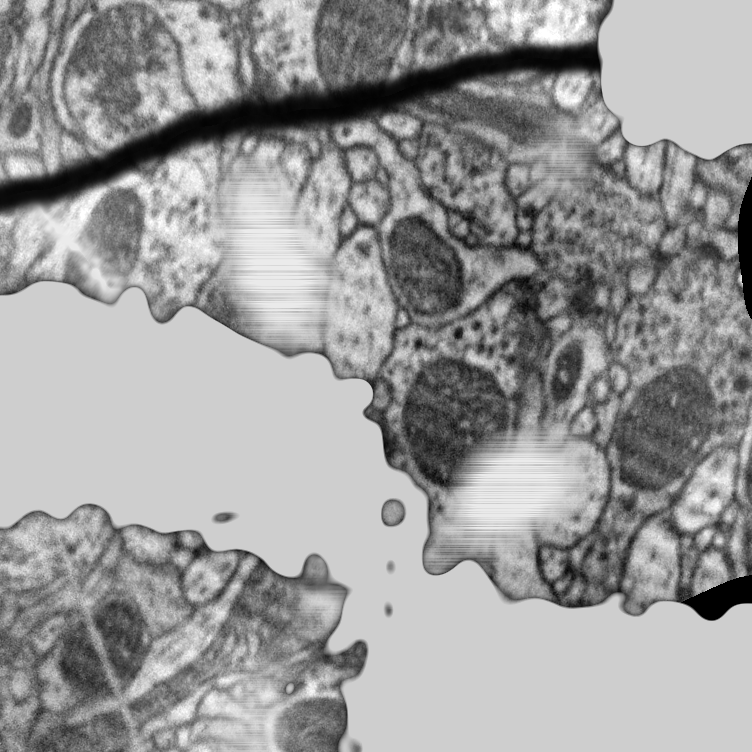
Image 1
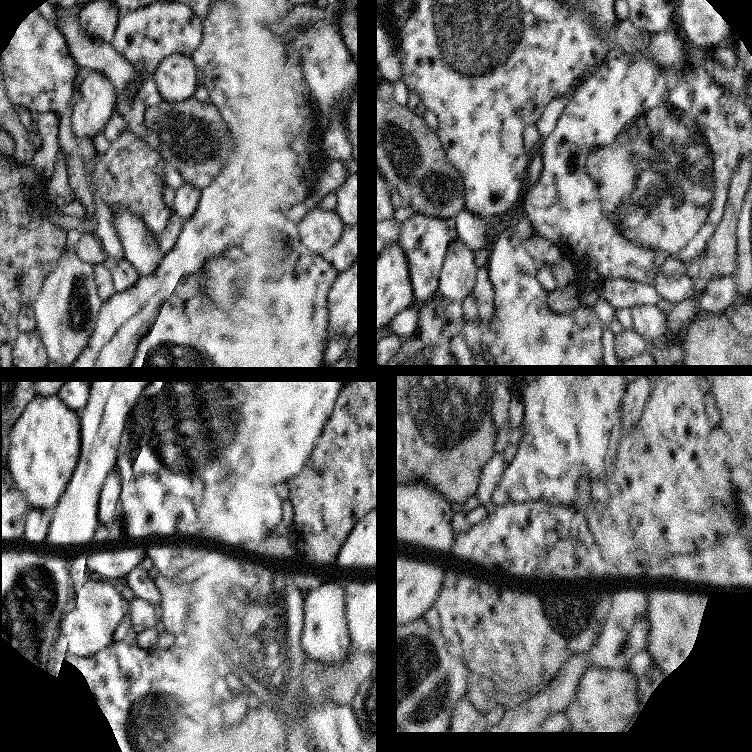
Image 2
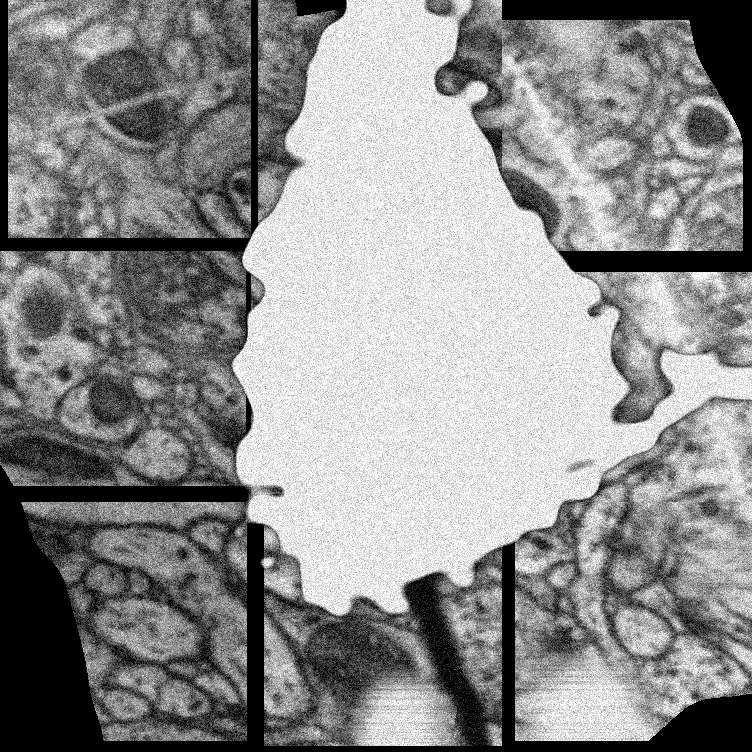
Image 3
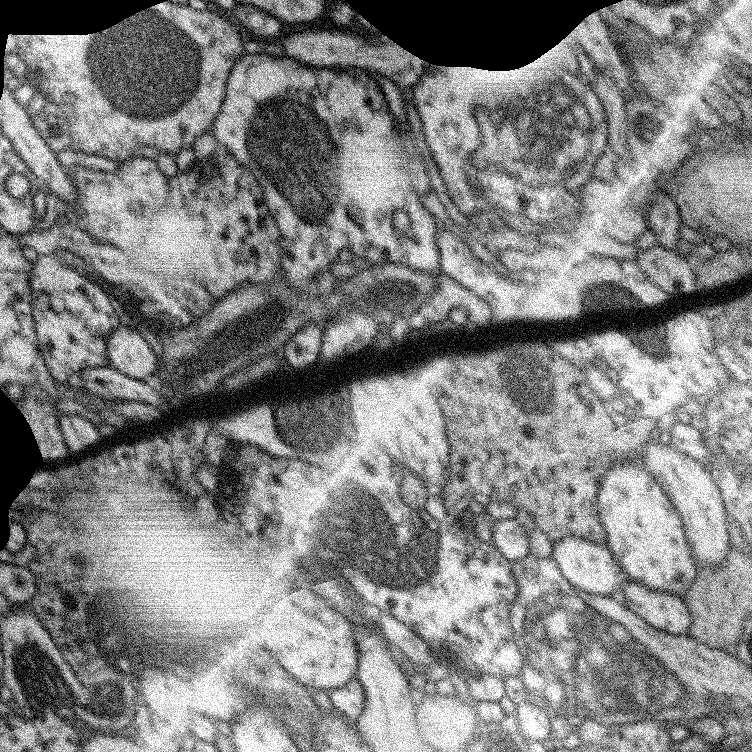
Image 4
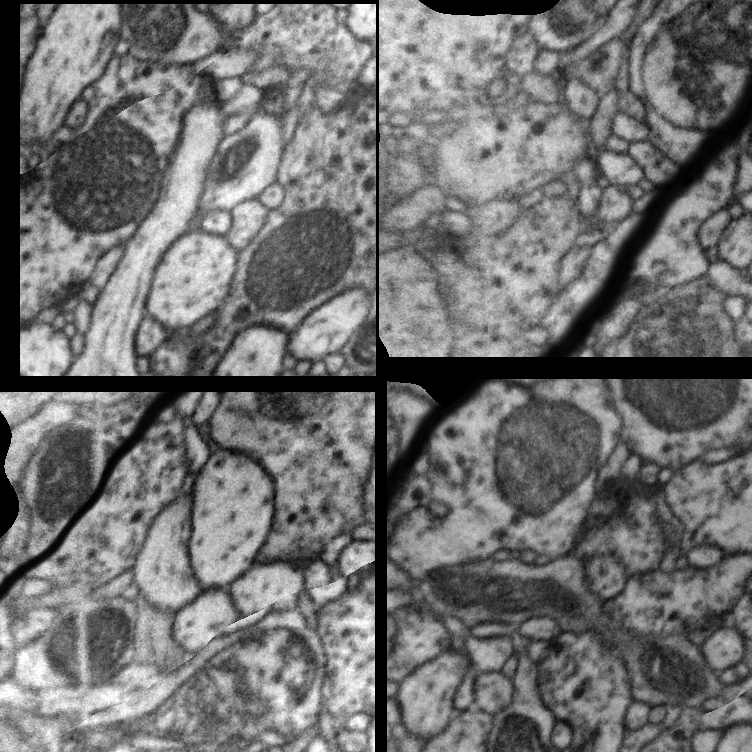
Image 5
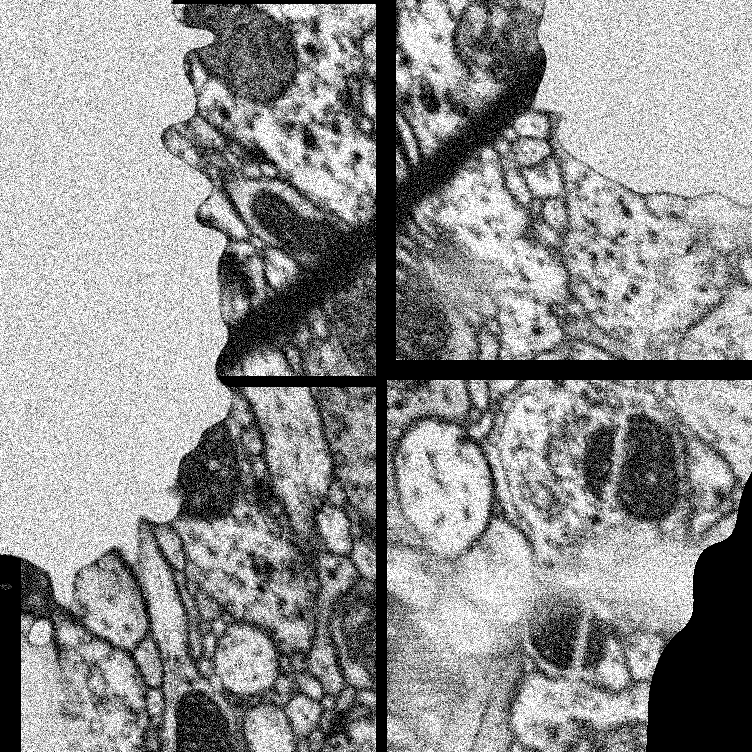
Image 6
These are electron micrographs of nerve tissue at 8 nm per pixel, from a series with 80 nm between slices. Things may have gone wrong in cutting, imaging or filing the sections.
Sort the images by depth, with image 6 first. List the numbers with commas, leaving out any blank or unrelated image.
6, 2, 5, 1, 4, 3

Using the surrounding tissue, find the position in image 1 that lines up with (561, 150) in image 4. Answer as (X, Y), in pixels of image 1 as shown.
(107, 113)

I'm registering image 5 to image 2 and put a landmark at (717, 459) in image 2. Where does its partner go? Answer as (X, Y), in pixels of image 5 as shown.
(486, 225)

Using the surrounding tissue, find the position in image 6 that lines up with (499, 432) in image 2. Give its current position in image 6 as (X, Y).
(467, 322)

